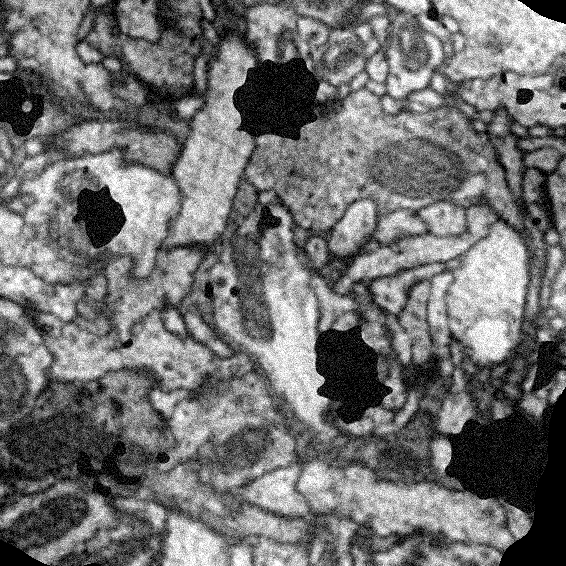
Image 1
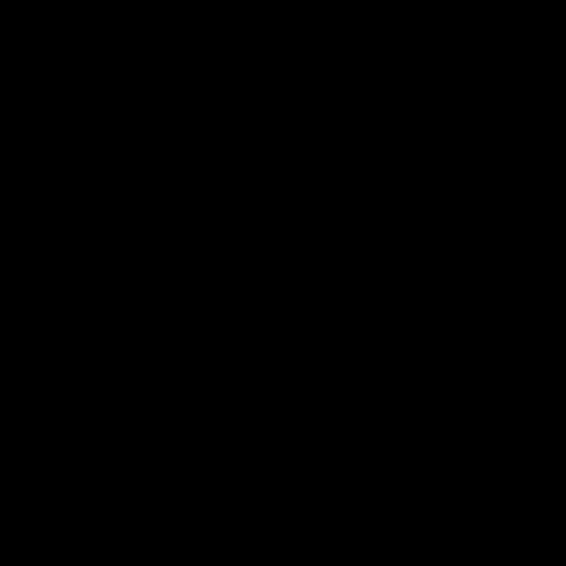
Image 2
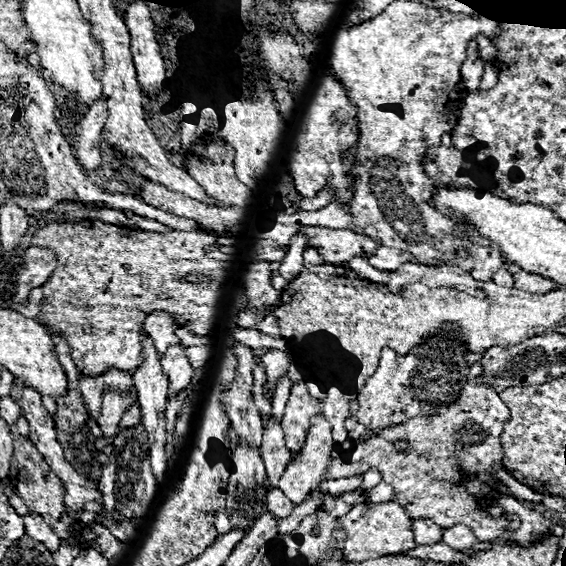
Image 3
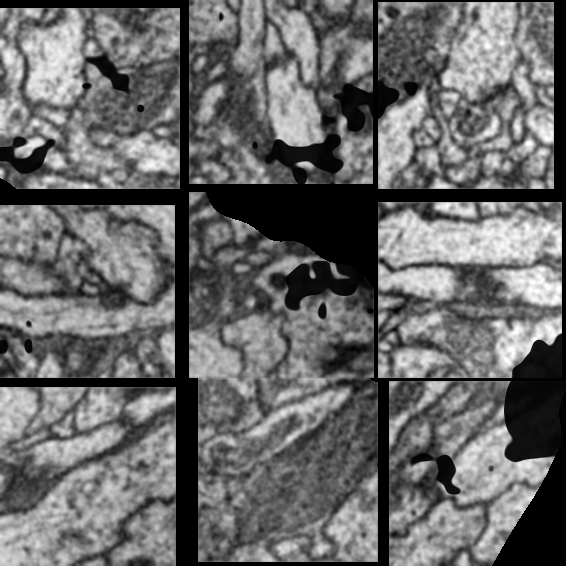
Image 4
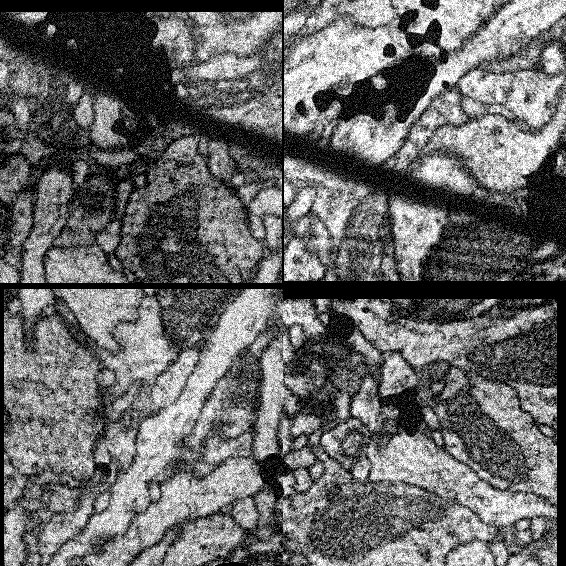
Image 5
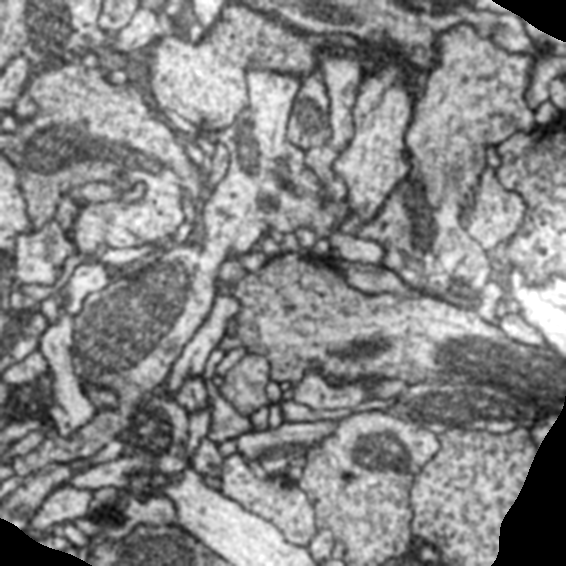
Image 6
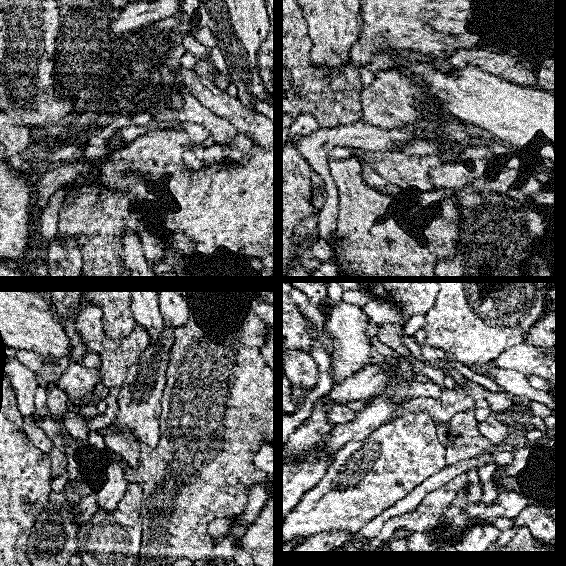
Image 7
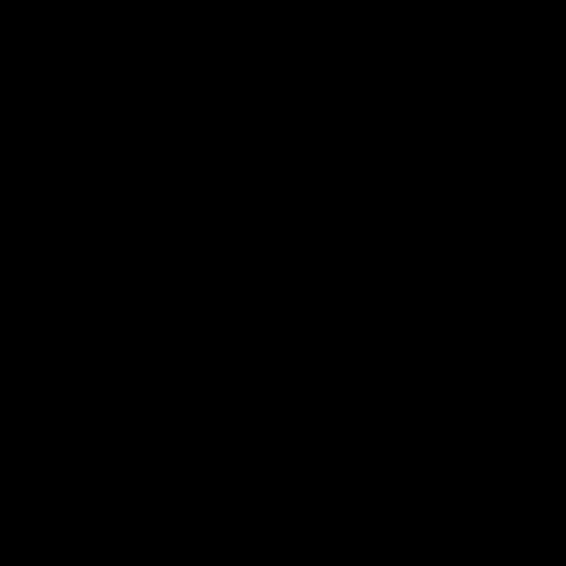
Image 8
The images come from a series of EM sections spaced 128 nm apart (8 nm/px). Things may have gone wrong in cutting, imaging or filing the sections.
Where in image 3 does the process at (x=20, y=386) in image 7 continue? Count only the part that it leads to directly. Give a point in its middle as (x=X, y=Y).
(x=0, y=462)

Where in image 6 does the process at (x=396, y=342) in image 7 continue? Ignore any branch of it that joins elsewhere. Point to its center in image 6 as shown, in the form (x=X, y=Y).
(x=300, y=315)

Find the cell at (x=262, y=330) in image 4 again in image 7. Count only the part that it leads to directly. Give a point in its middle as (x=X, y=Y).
(x=508, y=67)

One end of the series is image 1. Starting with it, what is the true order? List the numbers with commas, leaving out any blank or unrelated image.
1, 5, 4, 6, 3, 7

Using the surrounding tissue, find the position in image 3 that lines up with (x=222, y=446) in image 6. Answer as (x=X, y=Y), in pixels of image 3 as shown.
(x=303, y=503)

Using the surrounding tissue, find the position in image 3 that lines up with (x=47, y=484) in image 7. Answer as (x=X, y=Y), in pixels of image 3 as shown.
(x=21, y=536)

